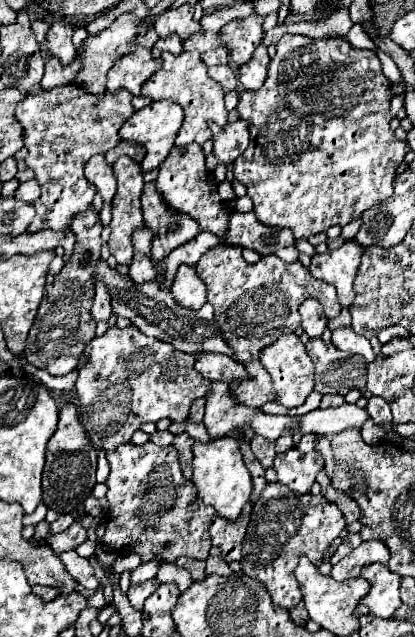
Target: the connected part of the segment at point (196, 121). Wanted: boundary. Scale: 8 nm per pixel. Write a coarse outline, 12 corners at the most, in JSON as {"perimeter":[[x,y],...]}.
{"perimeter":[[199,52],[163,54],[141,86],[153,100],[183,106],[177,148],[227,124],[225,92]]}

